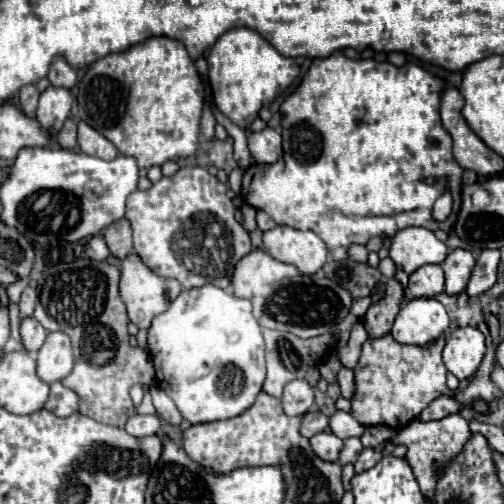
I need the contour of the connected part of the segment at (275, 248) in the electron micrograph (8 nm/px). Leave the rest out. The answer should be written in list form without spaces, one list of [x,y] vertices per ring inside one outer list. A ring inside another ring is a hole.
[[[275,226],[263,234],[265,250],[279,262],[293,264],[301,274],[315,274],[323,268],[327,248],[313,232],[295,230],[291,226]]]

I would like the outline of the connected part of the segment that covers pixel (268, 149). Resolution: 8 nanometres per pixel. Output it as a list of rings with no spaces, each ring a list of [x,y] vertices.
[[[265,128],[261,132],[249,132],[247,136],[249,152],[257,162],[273,164],[281,158],[281,134],[273,128]]]

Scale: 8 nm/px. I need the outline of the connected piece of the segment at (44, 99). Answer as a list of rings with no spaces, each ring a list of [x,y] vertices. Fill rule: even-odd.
[[[49,86],[41,94],[39,106],[35,112],[41,128],[45,128],[51,136],[55,136],[63,128],[69,112],[71,112],[71,102],[73,102],[73,98],[71,98],[69,90]]]

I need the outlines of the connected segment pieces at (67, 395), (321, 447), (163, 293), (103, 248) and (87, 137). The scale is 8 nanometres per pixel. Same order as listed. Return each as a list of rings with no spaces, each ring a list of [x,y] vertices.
[[[61,382],[51,384],[51,394],[49,400],[45,402],[45,408],[49,412],[53,412],[55,416],[69,416],[77,412],[77,406],[79,406],[79,398],[73,390],[65,388]]]
[[[319,432],[319,434],[315,434],[309,442],[311,442],[313,452],[315,452],[321,460],[337,462],[339,450],[341,450],[343,442],[341,442],[335,434],[331,434],[331,432]]]
[[[129,254],[123,264],[121,264],[121,300],[127,306],[127,316],[129,320],[137,326],[137,328],[149,328],[151,320],[161,314],[181,292],[181,286],[177,280],[165,280],[159,278],[157,274],[153,274],[141,260],[137,254]]]
[[[101,234],[93,236],[87,244],[85,244],[85,254],[91,258],[91,260],[105,260],[109,256],[109,248],[103,240]]]
[[[79,122],[79,148],[83,154],[99,156],[103,160],[113,160],[119,154],[117,148],[105,136],[101,136],[85,122]]]

